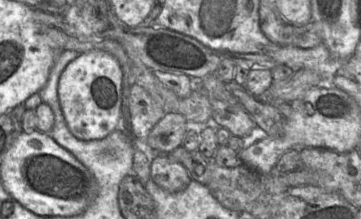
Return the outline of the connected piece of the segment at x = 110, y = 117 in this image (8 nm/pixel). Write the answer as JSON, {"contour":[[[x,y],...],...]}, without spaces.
{"contour":[[[84,52],[72,60],[58,82],[59,103],[69,131],[79,140],[100,140],[117,129],[122,114],[124,71],[108,52]]]}

